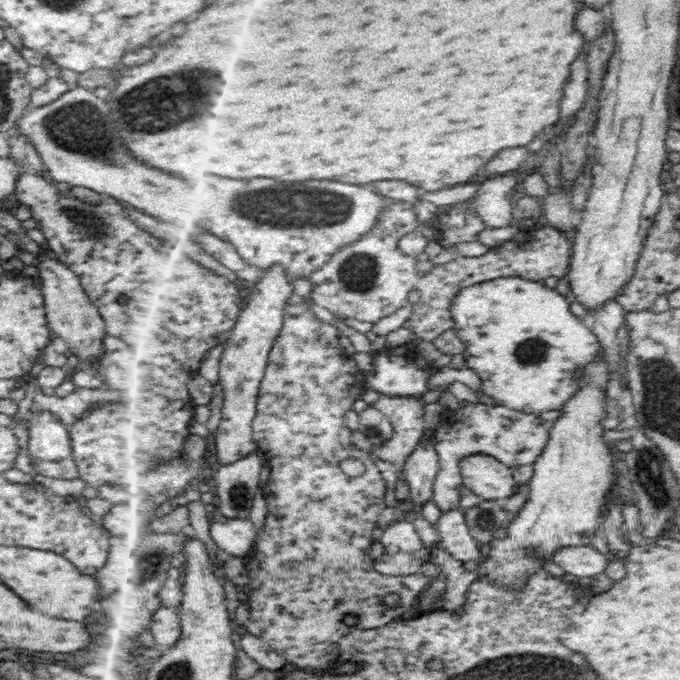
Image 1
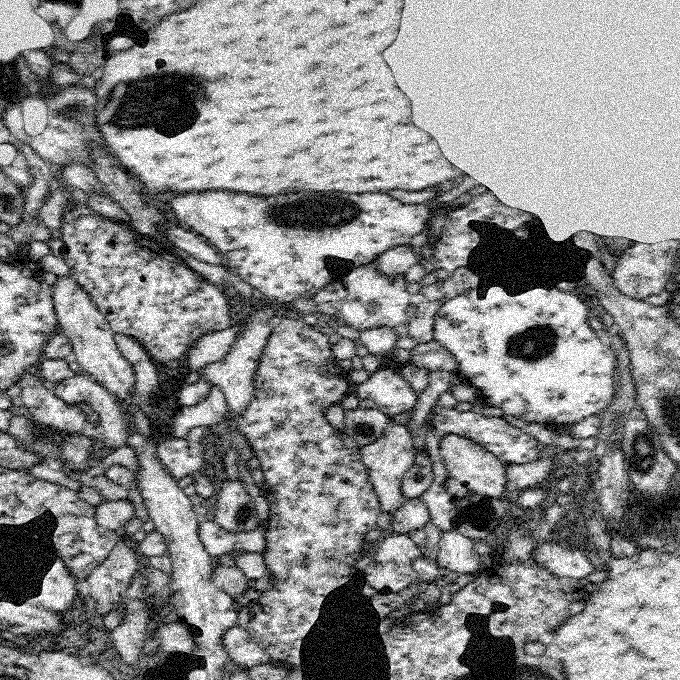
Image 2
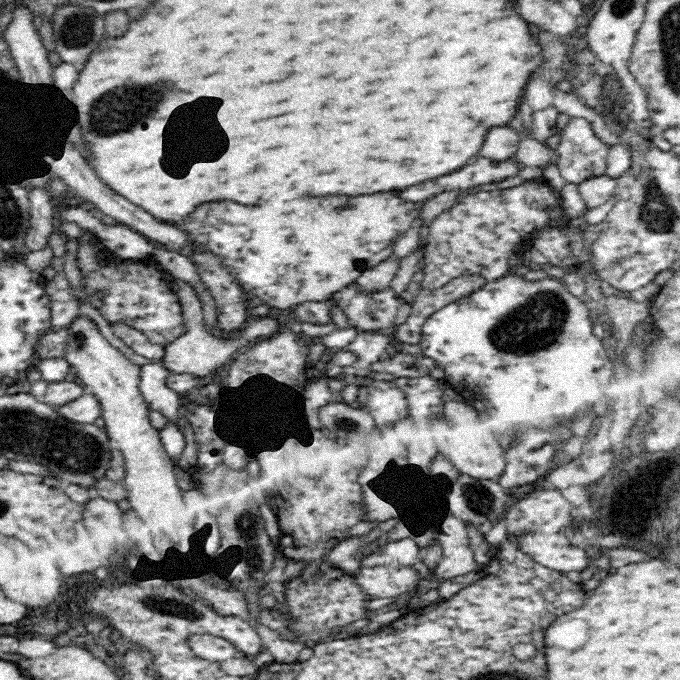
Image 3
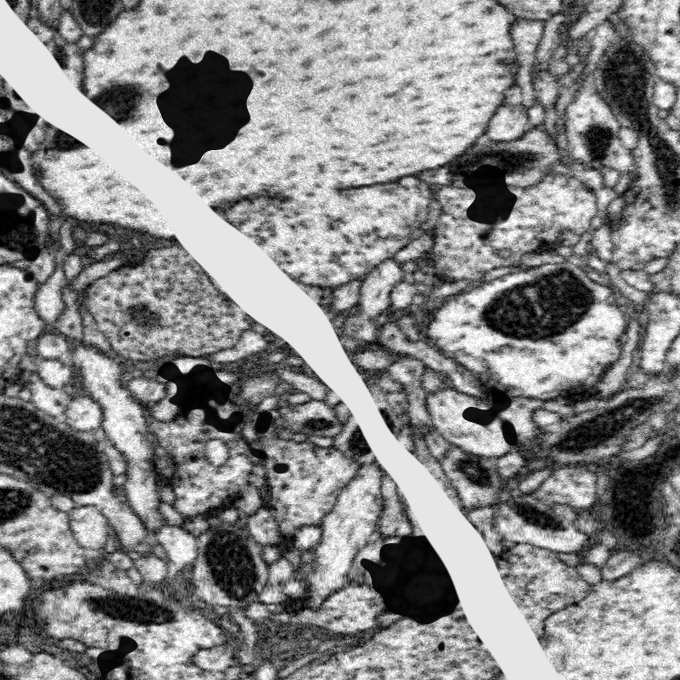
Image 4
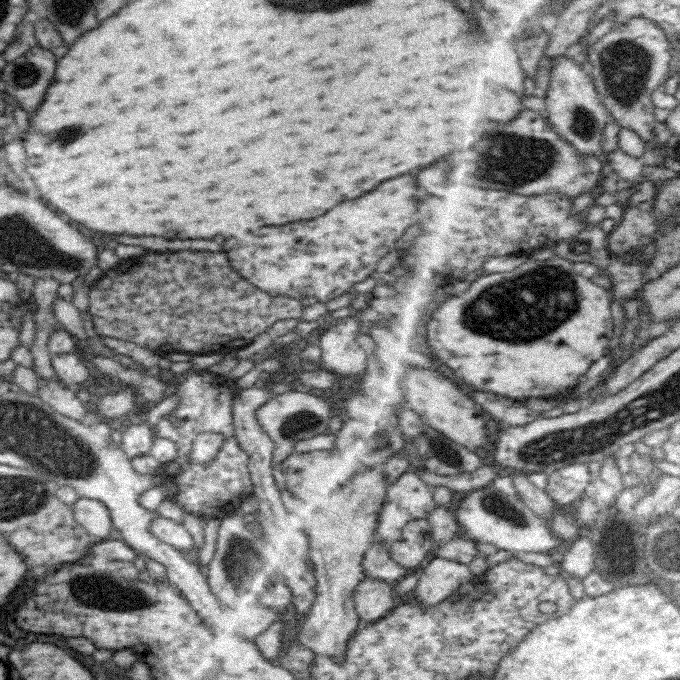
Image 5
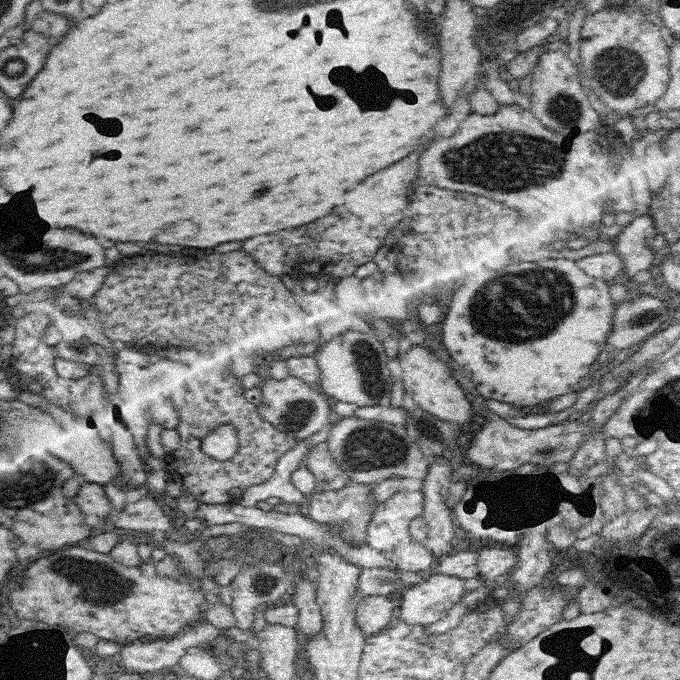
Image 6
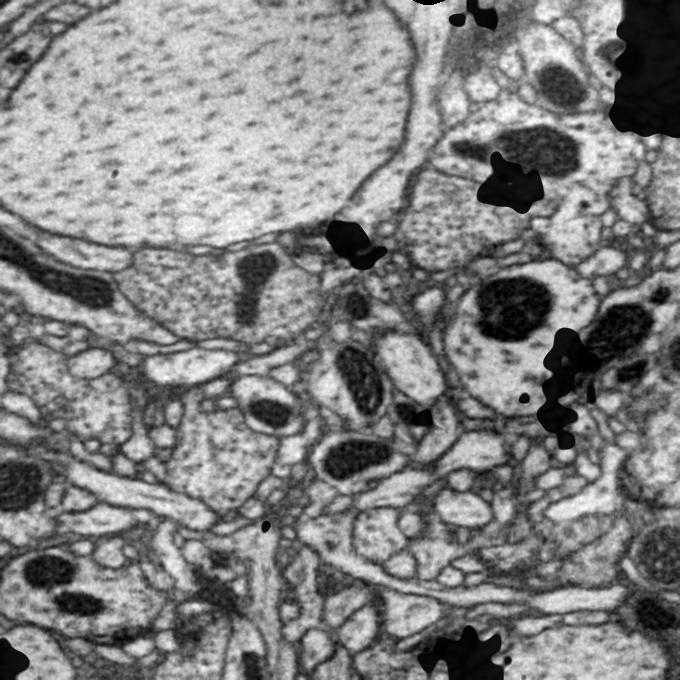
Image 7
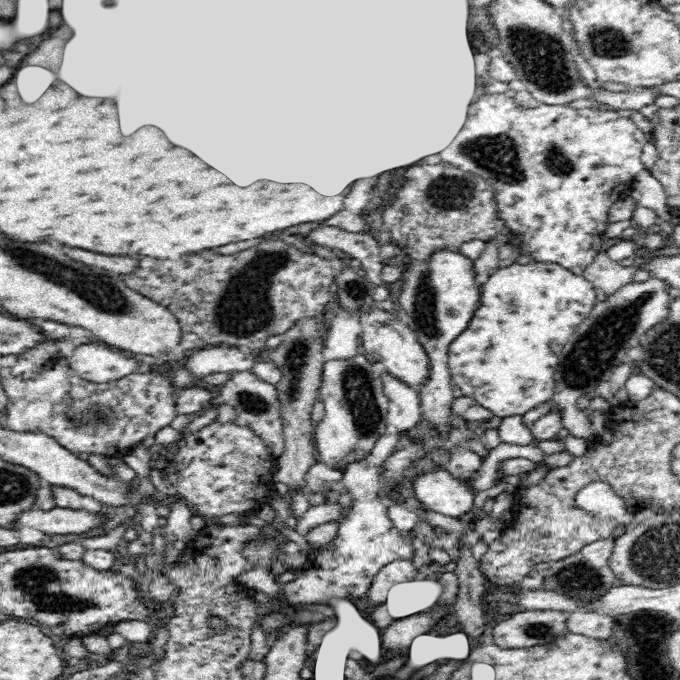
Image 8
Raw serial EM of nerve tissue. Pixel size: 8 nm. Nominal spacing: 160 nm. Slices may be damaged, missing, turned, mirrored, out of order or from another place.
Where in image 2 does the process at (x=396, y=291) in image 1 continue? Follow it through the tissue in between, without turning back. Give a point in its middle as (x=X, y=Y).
(x=363, y=299)

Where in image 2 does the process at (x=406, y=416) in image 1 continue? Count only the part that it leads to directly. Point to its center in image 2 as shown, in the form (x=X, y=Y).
(x=387, y=460)

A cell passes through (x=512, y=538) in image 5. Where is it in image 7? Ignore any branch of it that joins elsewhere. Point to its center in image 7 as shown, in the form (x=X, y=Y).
(x=457, y=509)

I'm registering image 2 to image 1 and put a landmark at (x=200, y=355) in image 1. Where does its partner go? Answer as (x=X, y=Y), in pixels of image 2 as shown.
(x=198, y=362)

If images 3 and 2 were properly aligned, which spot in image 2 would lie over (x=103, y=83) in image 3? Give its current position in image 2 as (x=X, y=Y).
(x=108, y=82)

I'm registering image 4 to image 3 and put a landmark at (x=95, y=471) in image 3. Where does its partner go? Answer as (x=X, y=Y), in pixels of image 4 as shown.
(x=86, y=480)

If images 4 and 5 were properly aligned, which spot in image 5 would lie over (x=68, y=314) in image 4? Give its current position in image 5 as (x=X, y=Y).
(x=71, y=314)

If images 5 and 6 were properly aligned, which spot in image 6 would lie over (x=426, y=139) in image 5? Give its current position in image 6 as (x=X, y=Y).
(x=421, y=137)

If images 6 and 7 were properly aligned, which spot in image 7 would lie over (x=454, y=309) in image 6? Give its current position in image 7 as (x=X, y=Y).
(x=447, y=313)

